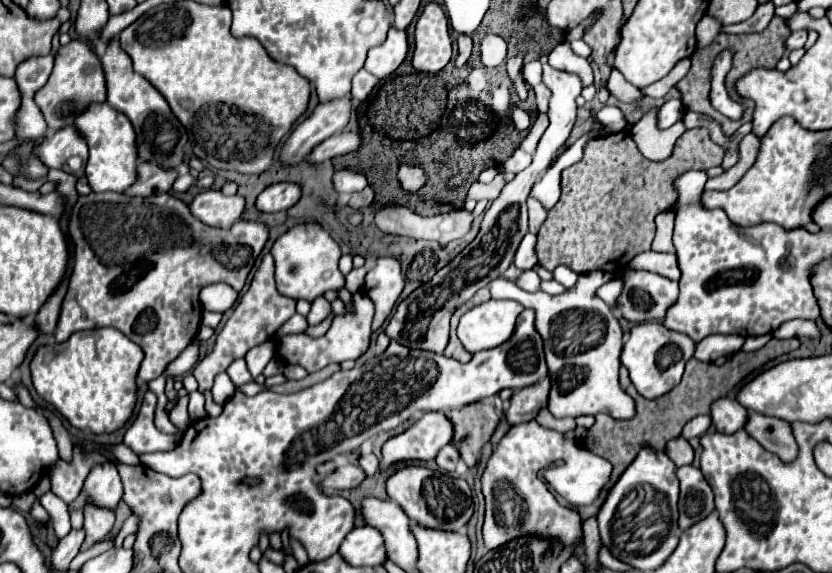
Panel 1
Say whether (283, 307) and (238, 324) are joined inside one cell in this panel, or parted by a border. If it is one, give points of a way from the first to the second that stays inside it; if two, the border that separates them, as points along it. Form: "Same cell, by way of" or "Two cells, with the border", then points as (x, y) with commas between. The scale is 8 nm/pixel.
Same cell, by way of (275, 321)

